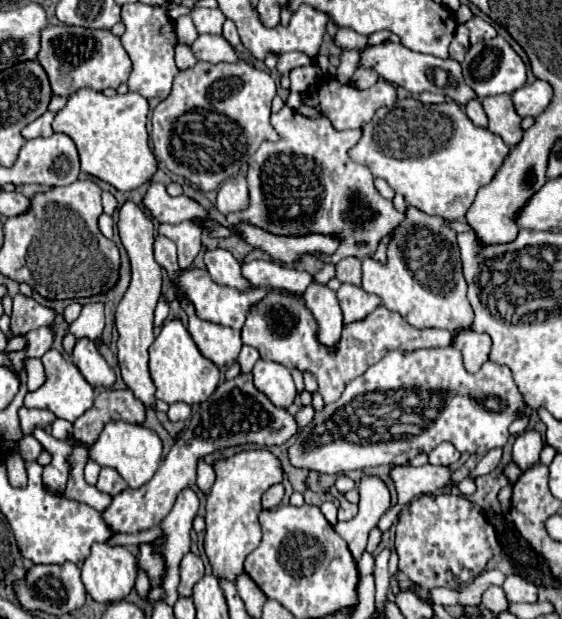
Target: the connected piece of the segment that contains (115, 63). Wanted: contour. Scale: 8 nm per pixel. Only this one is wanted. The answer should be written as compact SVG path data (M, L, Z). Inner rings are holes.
M46 26L40 32L38 62L44 66L52 84L52 92L58 96L70 96L80 88L92 88L98 92L106 88L118 88L128 80L132 68L132 62L118 36L114 36L110 30L76 26Z

